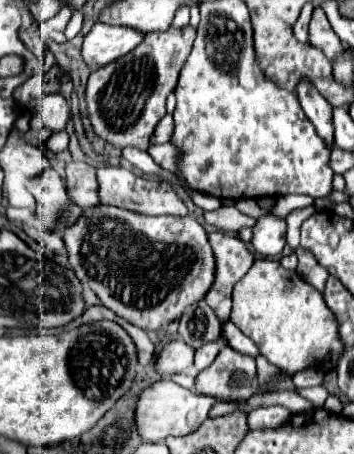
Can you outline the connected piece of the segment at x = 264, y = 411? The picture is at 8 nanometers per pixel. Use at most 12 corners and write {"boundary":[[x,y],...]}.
{"boundary":[[281,406],[251,410],[251,428],[277,428],[291,412]]}

